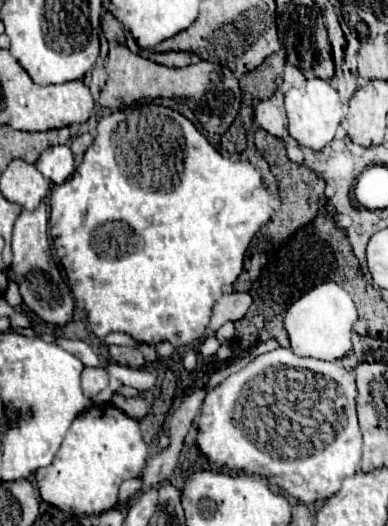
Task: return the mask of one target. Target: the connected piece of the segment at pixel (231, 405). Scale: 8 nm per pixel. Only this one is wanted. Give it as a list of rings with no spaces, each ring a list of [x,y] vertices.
[[[275,348],[273,352],[257,356],[243,370],[231,374],[225,382],[207,392],[199,416],[199,450],[215,466],[269,478],[303,504],[325,500],[341,488],[343,478],[357,472],[361,462],[361,430],[357,424],[355,394],[355,376],[347,372],[339,360],[319,362],[315,358],[295,356],[287,348]]]

